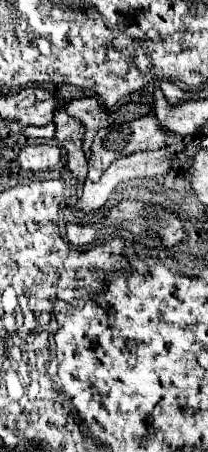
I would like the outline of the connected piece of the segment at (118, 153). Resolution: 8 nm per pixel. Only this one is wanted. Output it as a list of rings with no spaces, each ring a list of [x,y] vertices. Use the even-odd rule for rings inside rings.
[[[151,112],[139,120],[103,128],[91,146],[89,178],[97,182],[113,160],[137,150],[157,150],[161,146],[165,146],[165,130],[161,130],[157,116]]]

